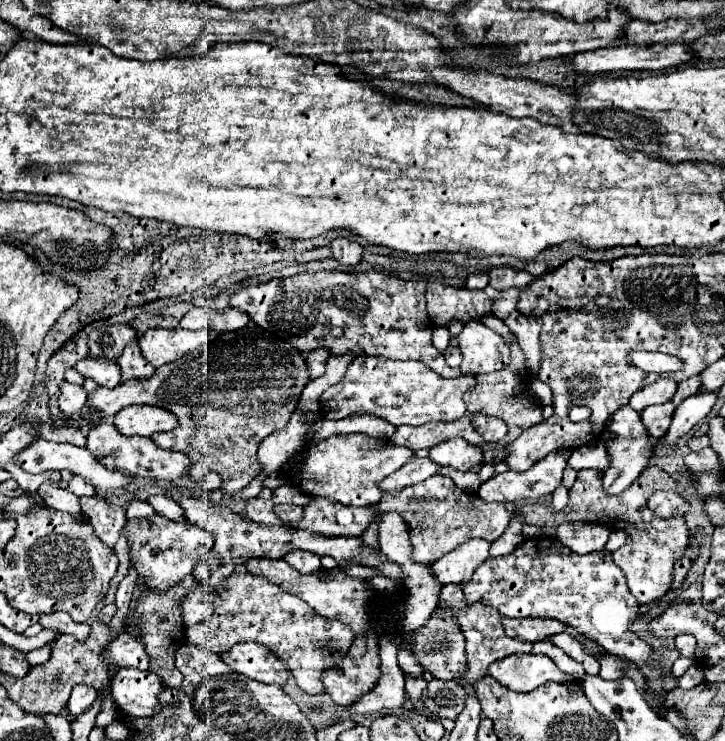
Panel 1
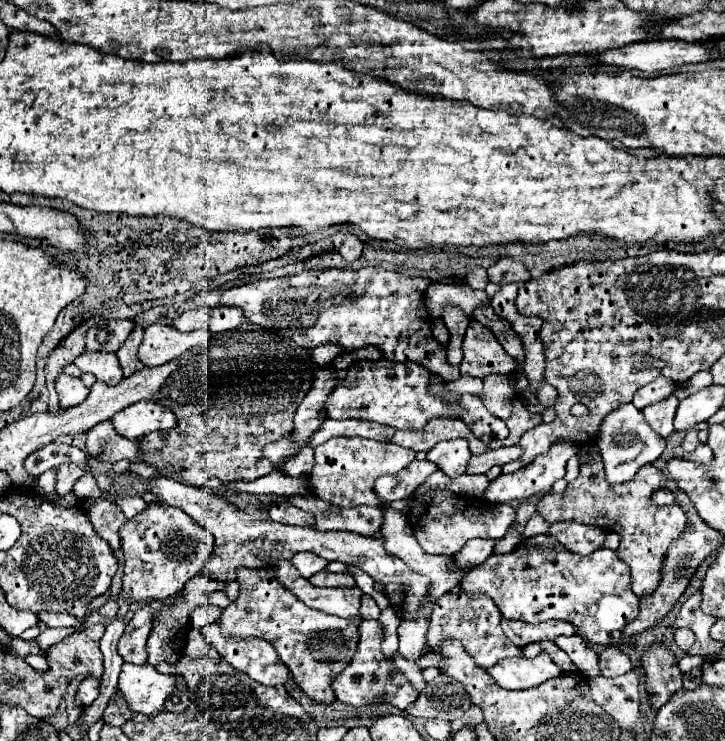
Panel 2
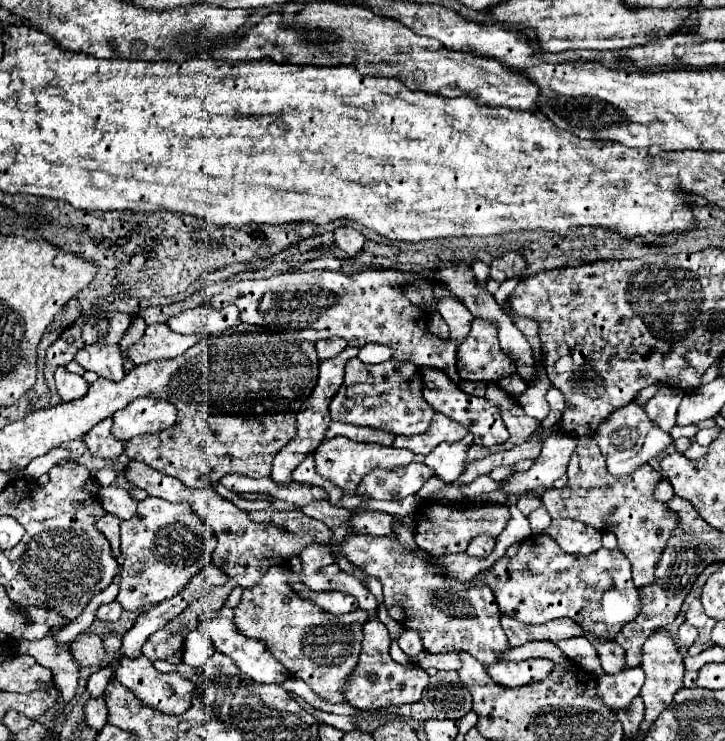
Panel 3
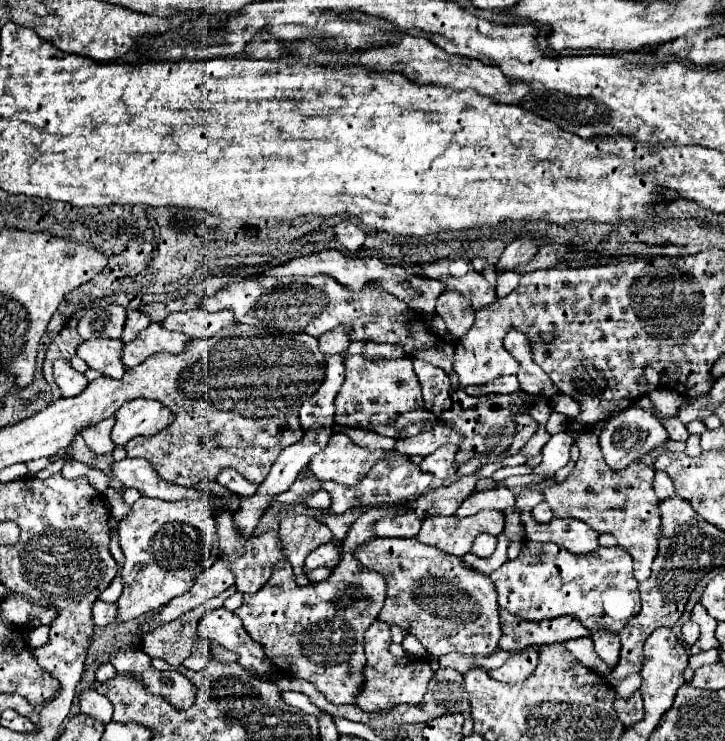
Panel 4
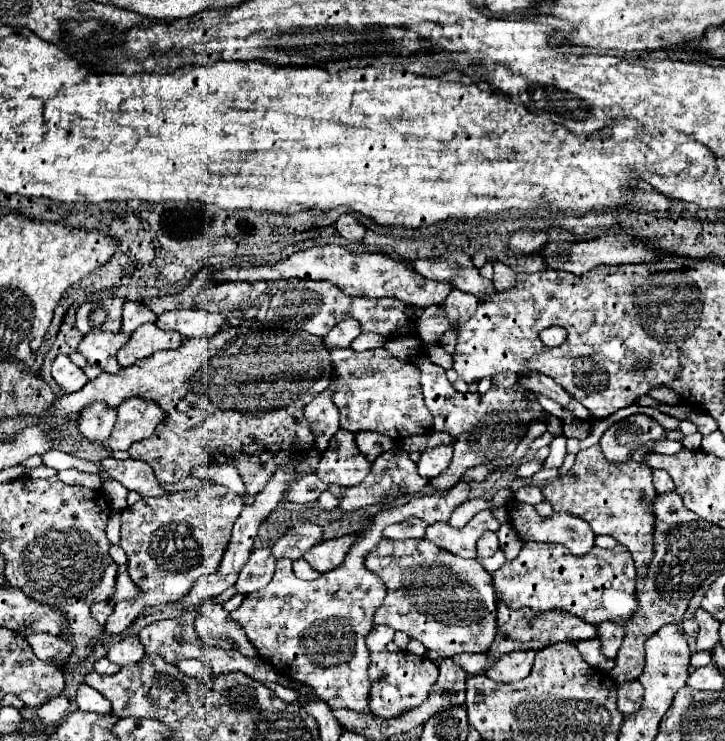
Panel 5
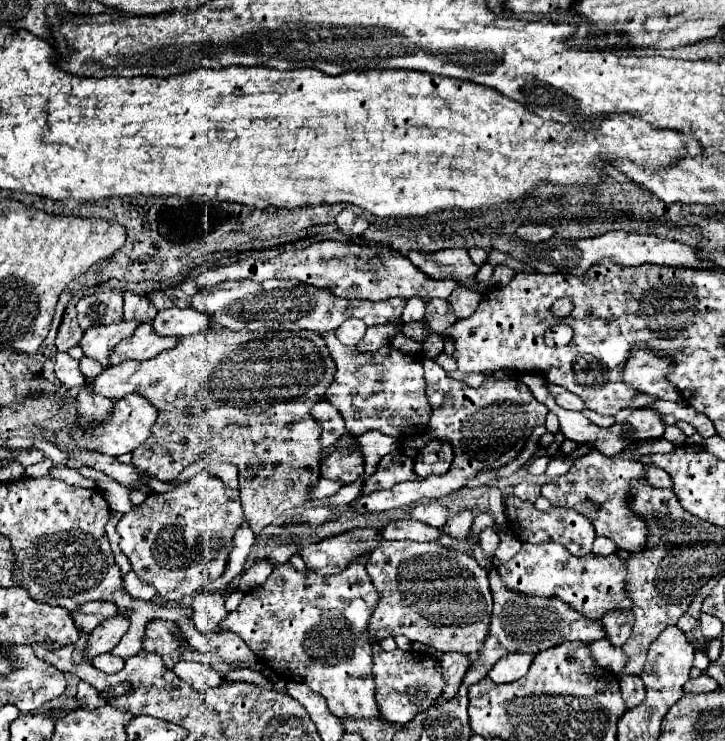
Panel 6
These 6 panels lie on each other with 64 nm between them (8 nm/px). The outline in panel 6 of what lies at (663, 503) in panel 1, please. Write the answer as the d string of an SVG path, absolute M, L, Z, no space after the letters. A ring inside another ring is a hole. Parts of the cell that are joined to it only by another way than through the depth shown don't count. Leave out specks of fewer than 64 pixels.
M644 464L644 478L656 488L672 488L672 480L670 480L668 472L664 472L662 468L658 468L654 464Z

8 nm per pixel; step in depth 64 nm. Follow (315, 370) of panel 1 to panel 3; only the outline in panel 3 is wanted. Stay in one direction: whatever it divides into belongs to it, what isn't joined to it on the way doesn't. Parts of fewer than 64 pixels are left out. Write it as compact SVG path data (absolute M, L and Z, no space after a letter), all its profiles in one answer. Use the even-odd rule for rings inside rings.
M332 336L332 338L324 338L320 342L316 342L316 352L320 360L328 360L332 356L338 356L344 348L348 346L348 342L340 336Z

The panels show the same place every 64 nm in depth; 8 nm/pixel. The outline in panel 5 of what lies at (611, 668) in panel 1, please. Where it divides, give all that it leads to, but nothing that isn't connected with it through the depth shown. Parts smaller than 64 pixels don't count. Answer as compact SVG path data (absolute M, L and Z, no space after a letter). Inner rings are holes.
M602 622L598 626L598 638L602 642L604 656L614 658L622 646L622 640L624 640L624 626L620 626L616 622Z

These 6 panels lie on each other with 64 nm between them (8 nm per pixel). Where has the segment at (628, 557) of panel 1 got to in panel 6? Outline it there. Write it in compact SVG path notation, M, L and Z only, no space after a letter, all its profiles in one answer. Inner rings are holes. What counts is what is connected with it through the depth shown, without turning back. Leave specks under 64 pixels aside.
M596 450L576 458L574 466L568 474L554 478L552 482L542 486L542 496L546 496L552 506L558 508L574 508L580 514L584 514L596 528L596 536L606 536L614 540L618 546L640 552L646 540L646 524L642 518L638 518L626 504L628 494L628 482L634 476L642 478L644 464L638 460L624 460L624 458L608 458Z

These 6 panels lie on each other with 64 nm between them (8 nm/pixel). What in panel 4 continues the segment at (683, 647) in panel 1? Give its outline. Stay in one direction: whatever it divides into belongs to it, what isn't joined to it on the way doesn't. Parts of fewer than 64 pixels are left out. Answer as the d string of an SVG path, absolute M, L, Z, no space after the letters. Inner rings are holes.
M690 620L690 622L684 622L684 624L682 624L682 640L684 640L688 646L692 646L696 638L698 638L698 624L694 624L692 620Z

